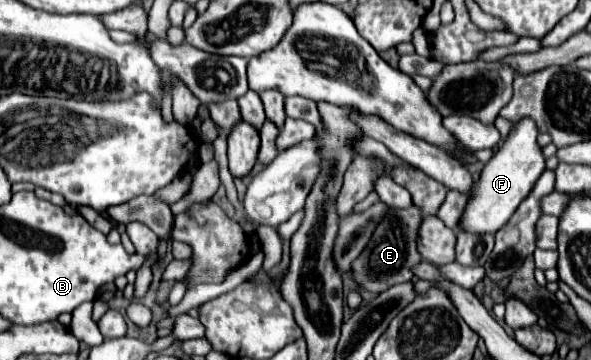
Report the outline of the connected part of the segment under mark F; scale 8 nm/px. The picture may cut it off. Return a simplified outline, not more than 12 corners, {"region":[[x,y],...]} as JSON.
{"region":[[533,119],[483,167],[459,229],[495,233],[545,171]]}

